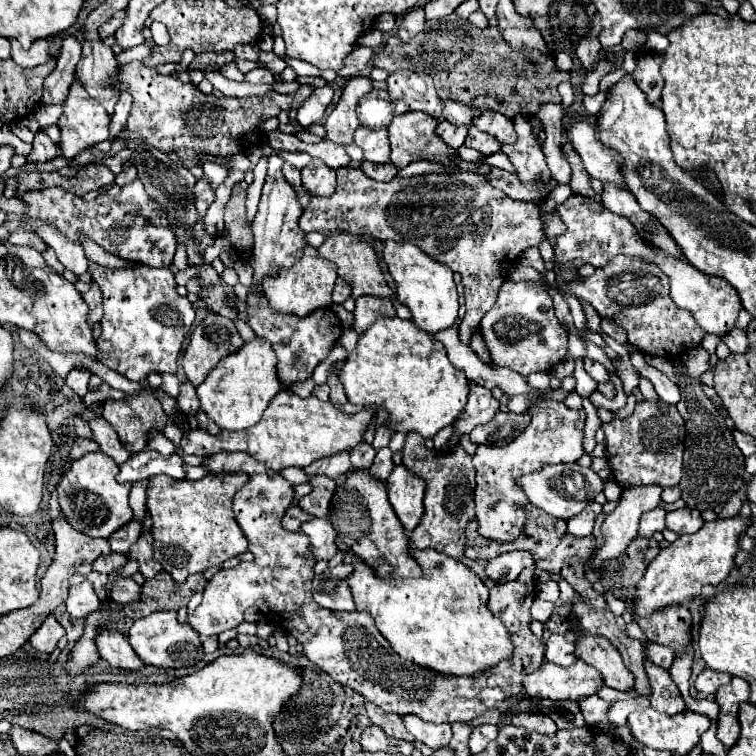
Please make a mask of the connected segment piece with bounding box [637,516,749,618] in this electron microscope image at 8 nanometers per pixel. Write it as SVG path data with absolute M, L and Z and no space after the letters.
M735 516L735 518L717 518L717 520L711 520L711 522L705 522L699 532L683 534L673 544L663 548L651 560L651 564L647 566L645 576L641 578L641 582L637 586L637 616L649 618L651 612L655 612L659 608L665 608L665 606L671 606L671 604L691 602L695 596L701 594L703 586L721 584L729 576L729 572L735 568L735 554L739 550L739 536L745 534L747 528L749 528L749 518L739 518L739 516Z

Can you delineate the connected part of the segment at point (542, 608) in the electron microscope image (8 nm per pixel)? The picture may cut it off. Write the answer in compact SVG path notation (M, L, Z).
M535 600L535 602L533 602L533 608L531 608L531 616L533 616L535 620L545 622L545 620L549 620L549 616L553 614L553 610L555 610L555 604L553 604L553 602Z

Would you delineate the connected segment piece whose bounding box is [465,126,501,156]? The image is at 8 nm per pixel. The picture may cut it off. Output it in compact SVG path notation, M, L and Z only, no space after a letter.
M475 126L469 128L469 134L467 134L467 140L465 140L465 146L475 148L475 150L481 152L483 156L495 154L495 152L501 150L501 148L499 148L499 142L497 142L493 136L489 136L489 134L477 130Z

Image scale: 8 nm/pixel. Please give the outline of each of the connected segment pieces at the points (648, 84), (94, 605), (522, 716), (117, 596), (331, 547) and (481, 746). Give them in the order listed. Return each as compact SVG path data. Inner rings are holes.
M639 52L637 54L637 68L633 72L633 78L637 80L637 86L647 96L649 104L657 104L661 100L663 90L663 78L659 72L663 54L659 52Z
M83 582L79 586L73 586L69 590L69 598L67 598L67 612L71 618L85 618L89 612L99 608L99 598L93 590L91 582Z
M519 712L519 714L513 714L511 720L515 726L523 726L523 728L535 730L539 734L555 734L557 732L553 718L549 718L549 714L543 714L543 712Z
M117 579L111 594L113 601L118 604L129 604L141 600L141 586L132 579Z
M313 518L301 526L301 530L311 540L311 550L317 560L333 558L337 554L337 532L333 530L331 522L327 518Z
M481 724L481 726L475 726L473 732L471 732L471 738L469 738L469 748L471 748L471 754L477 754L481 750L485 750L485 746L497 738L497 732L499 728L493 726L493 724Z

